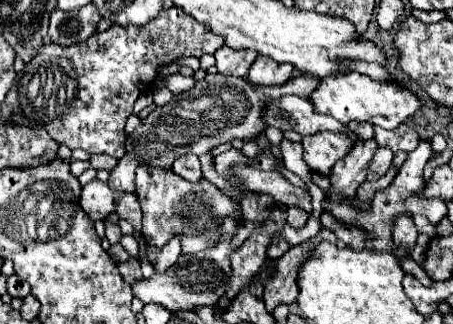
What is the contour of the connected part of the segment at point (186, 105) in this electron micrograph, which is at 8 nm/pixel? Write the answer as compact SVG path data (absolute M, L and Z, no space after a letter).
M209 74L205 80L197 82L195 88L173 96L173 100L161 108L155 108L139 128L127 136L127 154L119 160L115 170L111 170L109 186L119 192L135 192L135 170L137 166L153 166L169 170L173 160L183 154L203 154L217 144L231 142L233 138L249 140L253 134L265 130L259 122L259 110L267 98L279 98L279 94L295 94L309 98L319 80L315 76L299 74L283 86L255 86L243 78L227 78L223 74Z

